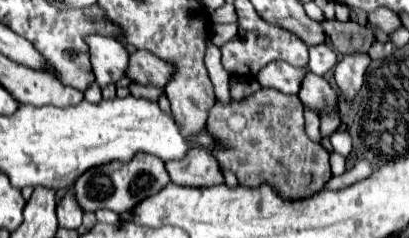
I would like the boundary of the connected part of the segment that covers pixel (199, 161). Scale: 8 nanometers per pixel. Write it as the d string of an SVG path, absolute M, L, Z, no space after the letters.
M192 149L184 159L166 161L164 167L176 185L208 187L224 183L218 161L204 149Z

